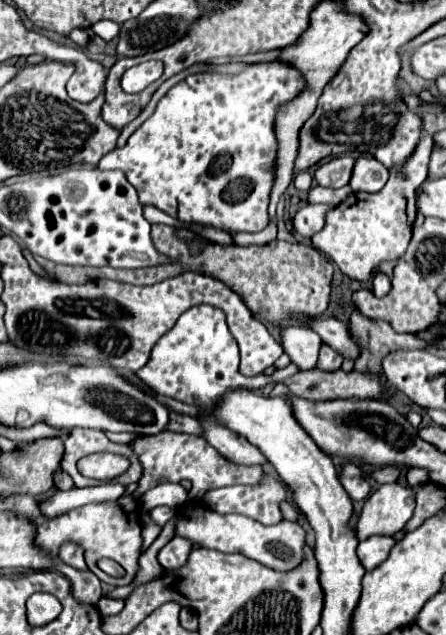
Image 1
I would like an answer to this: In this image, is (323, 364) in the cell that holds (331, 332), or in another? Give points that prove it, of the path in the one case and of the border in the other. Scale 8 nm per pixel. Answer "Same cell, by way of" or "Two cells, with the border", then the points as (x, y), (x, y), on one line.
Two cells, with the border (323, 343), (327, 343), (328, 345), (330, 345), (330, 347), (333, 347), (337, 352), (339, 352), (339, 354), (344, 359)

